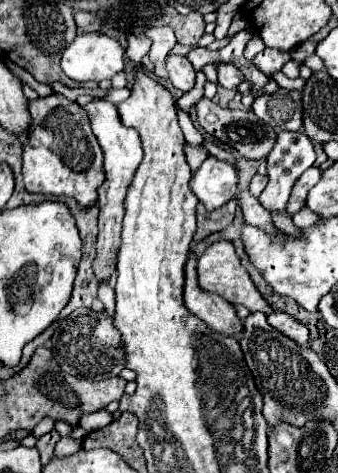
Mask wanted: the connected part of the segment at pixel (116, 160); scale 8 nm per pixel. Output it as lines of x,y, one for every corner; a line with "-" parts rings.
92,101
86,107
86,113
92,123
92,131
100,141
100,147
104,151
104,169
106,169
106,181
98,189
98,237
96,237
96,259
94,259
94,275
100,283
108,281
114,285
116,281
116,257
120,251
120,231
122,231
122,219
124,219
124,201
126,191
134,179
134,173
138,169
138,163
142,161
142,143
138,131
124,127
118,119
118,111
108,101

